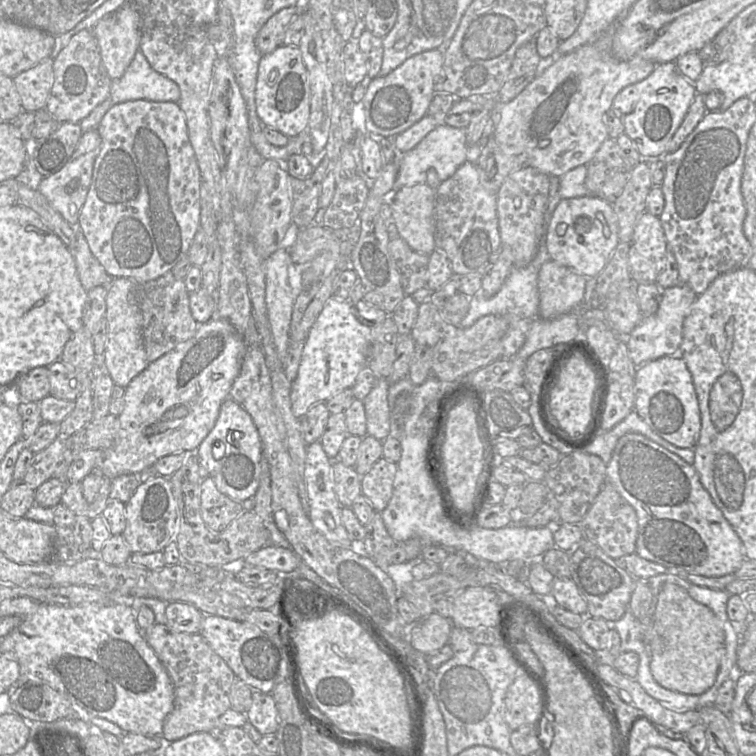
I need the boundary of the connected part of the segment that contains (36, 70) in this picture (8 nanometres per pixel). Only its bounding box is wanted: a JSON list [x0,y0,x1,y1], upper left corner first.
[13,57,53,112]

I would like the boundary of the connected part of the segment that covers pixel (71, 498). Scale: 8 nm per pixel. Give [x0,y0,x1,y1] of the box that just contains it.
[61,477,112,520]

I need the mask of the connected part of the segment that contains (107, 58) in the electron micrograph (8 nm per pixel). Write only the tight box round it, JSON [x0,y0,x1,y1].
[93,1,141,80]

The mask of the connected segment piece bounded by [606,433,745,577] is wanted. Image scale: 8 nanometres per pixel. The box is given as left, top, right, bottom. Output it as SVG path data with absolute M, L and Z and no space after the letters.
M627 433L617 442L606 467L607 481L635 509L638 521L636 554L668 570L719 577L734 574L745 560L741 539L702 485L693 465L642 434Z

